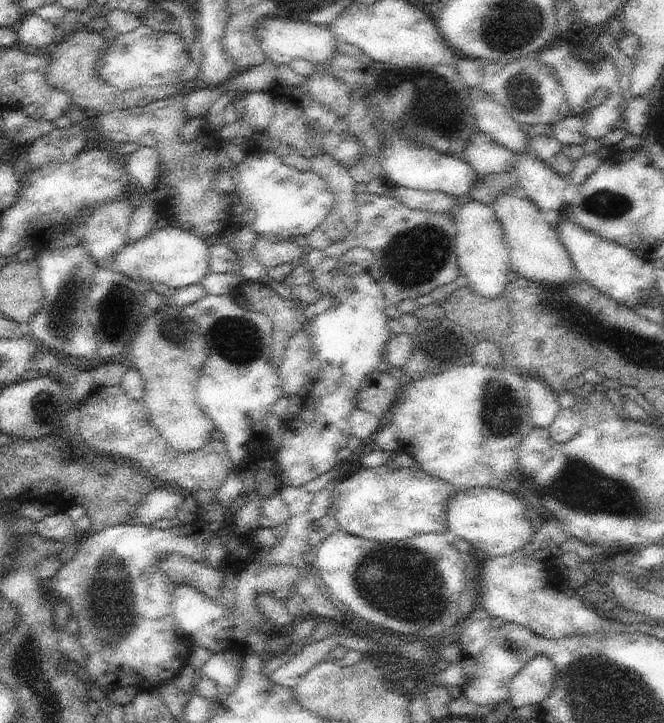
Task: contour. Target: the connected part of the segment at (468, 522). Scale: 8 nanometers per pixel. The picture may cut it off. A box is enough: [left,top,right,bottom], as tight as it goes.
[447,486,535,558]

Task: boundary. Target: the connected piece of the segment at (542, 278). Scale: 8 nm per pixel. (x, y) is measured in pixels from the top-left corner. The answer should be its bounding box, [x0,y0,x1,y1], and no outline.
[493,188,577,284]

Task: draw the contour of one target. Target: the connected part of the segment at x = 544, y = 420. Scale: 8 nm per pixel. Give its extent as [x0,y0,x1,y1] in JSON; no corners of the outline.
[525,376,563,428]

